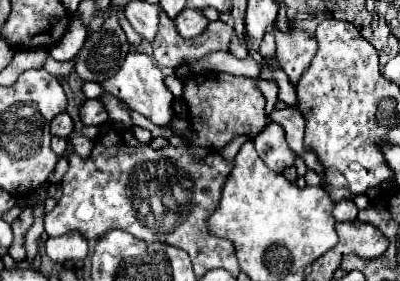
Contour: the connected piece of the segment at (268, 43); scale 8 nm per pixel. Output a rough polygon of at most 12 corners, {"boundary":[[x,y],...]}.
{"boundary":[[269,31],[263,37],[259,53],[264,58],[275,56],[275,38]]}

